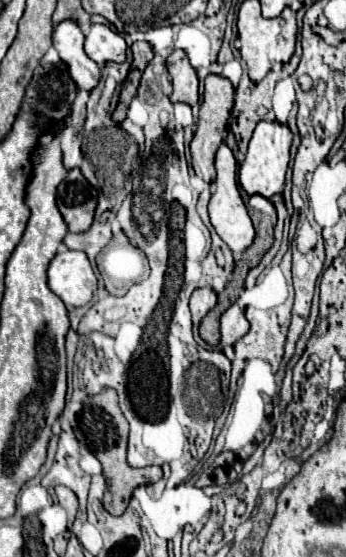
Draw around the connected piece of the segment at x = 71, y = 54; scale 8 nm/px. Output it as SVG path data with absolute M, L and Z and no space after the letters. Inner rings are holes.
M63 19L55 25L53 31L53 47L59 51L61 59L67 63L71 77L75 79L79 89L91 91L101 77L101 69L95 61L91 61L83 49L83 31L77 19Z

